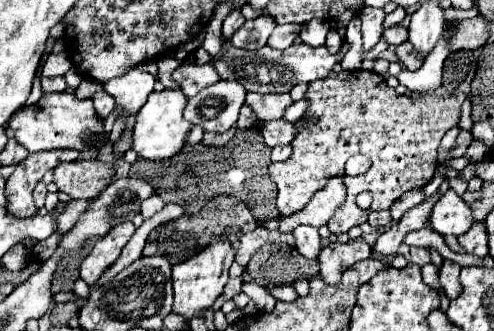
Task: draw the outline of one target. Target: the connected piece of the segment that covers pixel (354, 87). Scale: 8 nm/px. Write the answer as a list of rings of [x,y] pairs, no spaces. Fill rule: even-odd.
[[[357,69],[357,72],[331,72],[325,79],[313,81],[309,85],[305,99],[311,103],[309,111],[305,115],[317,117],[319,123],[299,131],[299,135],[293,141],[293,155],[287,161],[269,165],[269,175],[279,187],[277,209],[283,217],[293,215],[293,213],[301,211],[311,201],[311,197],[327,185],[327,181],[331,177],[343,177],[343,183],[347,187],[347,197],[339,205],[339,209],[333,213],[331,221],[327,223],[329,231],[339,235],[339,233],[347,233],[355,225],[363,225],[371,211],[389,209],[403,193],[407,193],[411,189],[421,189],[431,181],[431,177],[435,175],[437,163],[439,163],[437,161],[439,143],[441,143],[443,135],[453,125],[459,123],[461,103],[465,101],[465,93],[457,93],[451,97],[439,97],[439,95],[427,95],[427,93],[419,95],[419,97],[407,97],[407,95],[399,95],[395,89],[391,89],[381,75],[377,75],[373,71]],[[357,153],[363,153],[371,159],[371,169],[367,171],[367,175],[349,177],[349,175],[345,175],[345,161]],[[361,191],[369,191],[373,195],[371,209],[367,209],[367,211],[359,209],[355,203],[355,197]]]

